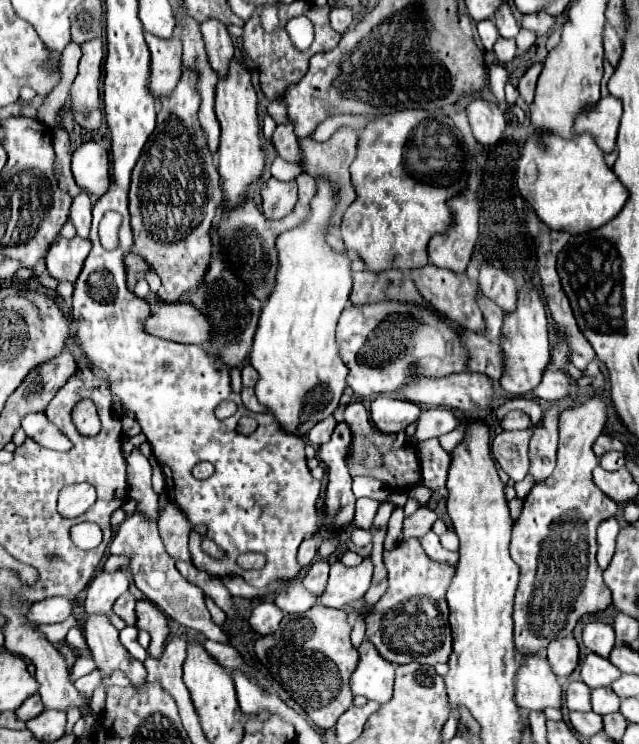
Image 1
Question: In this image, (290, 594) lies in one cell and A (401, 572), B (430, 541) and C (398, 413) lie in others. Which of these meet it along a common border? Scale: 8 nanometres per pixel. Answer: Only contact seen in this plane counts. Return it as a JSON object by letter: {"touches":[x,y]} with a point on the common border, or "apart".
{"A":"apart","B":"apart","C":"apart"}

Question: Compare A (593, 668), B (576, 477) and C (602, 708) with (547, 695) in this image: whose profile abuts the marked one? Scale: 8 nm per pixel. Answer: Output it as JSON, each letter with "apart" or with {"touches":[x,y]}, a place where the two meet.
{"A":"apart","B":{"touches":[530,654]},"C":"apart"}

